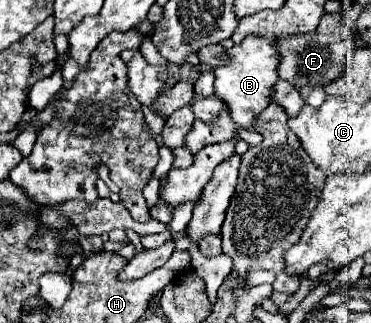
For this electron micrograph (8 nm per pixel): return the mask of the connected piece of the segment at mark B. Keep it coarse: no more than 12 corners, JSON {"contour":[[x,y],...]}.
{"contour":[[245,37],[219,55],[213,95],[249,131],[269,105],[279,53]]}

